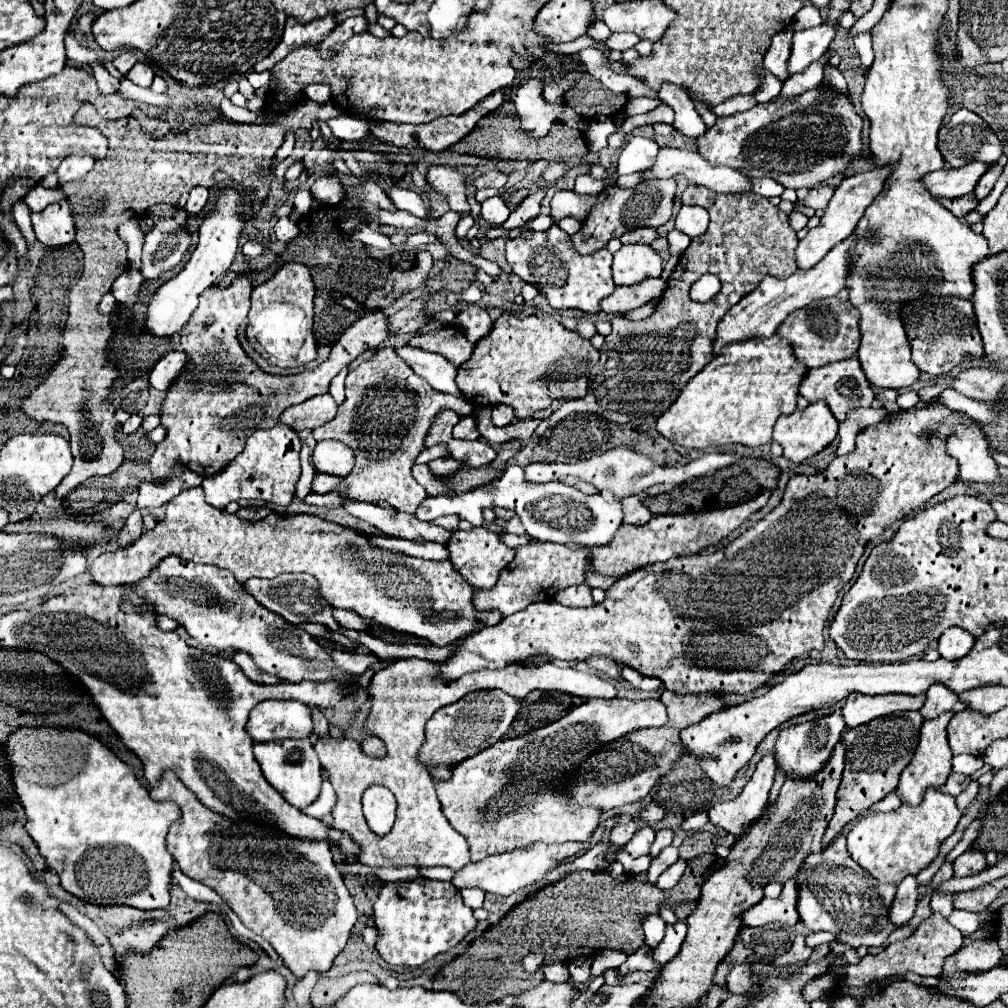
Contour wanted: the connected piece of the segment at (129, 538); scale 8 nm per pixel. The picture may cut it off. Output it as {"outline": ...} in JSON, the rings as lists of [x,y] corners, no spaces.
{"outline":[[[136,509],[136,511],[128,517],[126,525],[122,527],[122,533],[120,533],[120,541],[118,541],[118,545],[120,545],[120,547],[130,545],[130,543],[134,543],[136,539],[140,539],[142,533],[144,533],[144,527],[142,527],[142,515],[140,515],[140,511]]]}

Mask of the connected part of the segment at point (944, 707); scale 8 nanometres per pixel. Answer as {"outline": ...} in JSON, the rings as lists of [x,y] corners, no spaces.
{"outline":[[[934,683],[928,691],[926,691],[926,703],[920,709],[924,719],[934,719],[944,711],[954,711],[960,713],[964,711],[968,705],[960,703],[960,697],[952,691],[948,691],[948,687],[944,687],[944,683]]]}

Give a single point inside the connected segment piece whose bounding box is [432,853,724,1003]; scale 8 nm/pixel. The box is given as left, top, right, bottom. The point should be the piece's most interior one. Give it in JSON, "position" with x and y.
{"position":[587,911]}

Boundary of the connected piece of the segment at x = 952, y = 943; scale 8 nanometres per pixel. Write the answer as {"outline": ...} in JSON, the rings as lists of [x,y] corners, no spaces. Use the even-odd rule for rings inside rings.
{"outline":[[[932,913],[926,921],[922,921],[908,939],[896,941],[888,945],[880,955],[870,957],[866,955],[858,965],[846,965],[840,969],[840,987],[844,987],[844,993],[854,987],[854,985],[868,985],[874,981],[880,981],[882,977],[890,975],[900,975],[900,973],[914,972],[921,976],[940,976],[942,973],[942,963],[948,955],[958,951],[962,947],[964,935],[948,923],[946,917],[940,913]]]}

